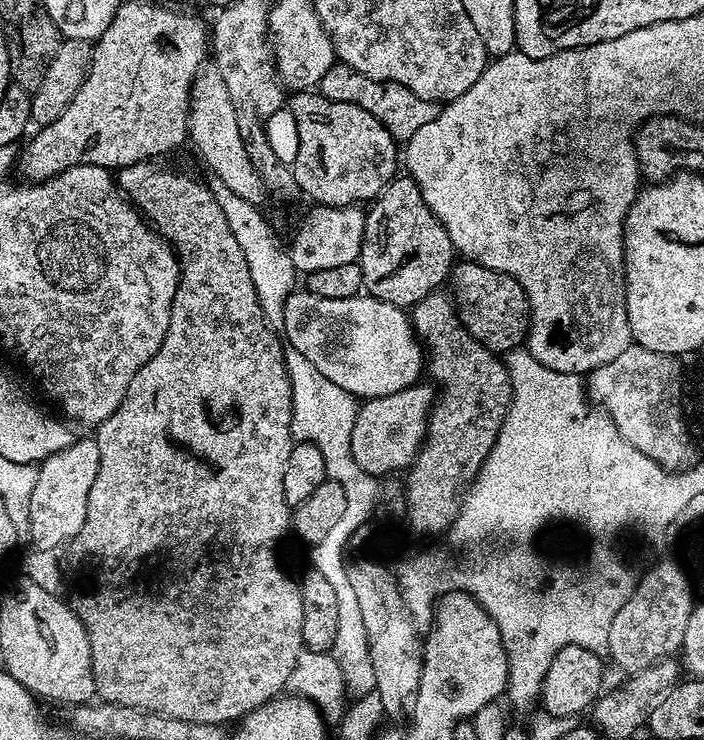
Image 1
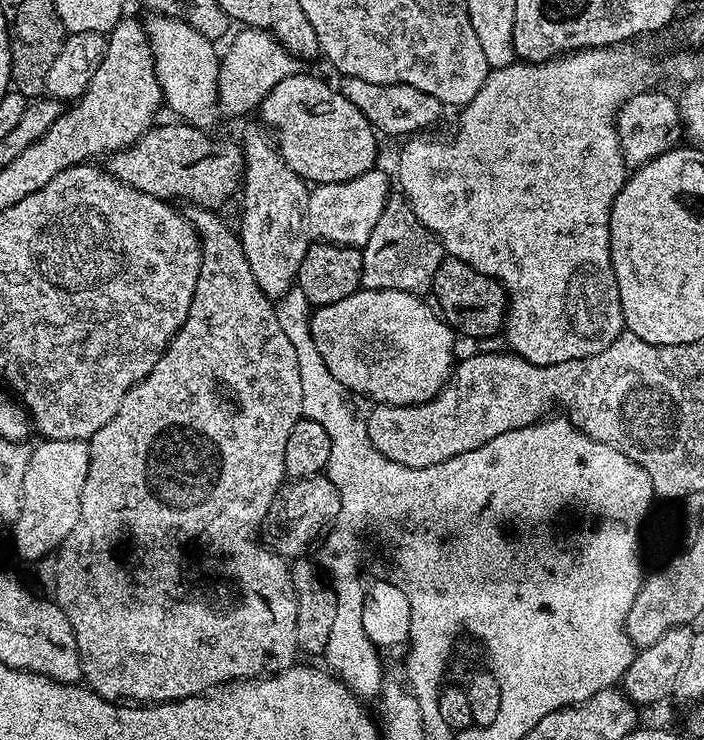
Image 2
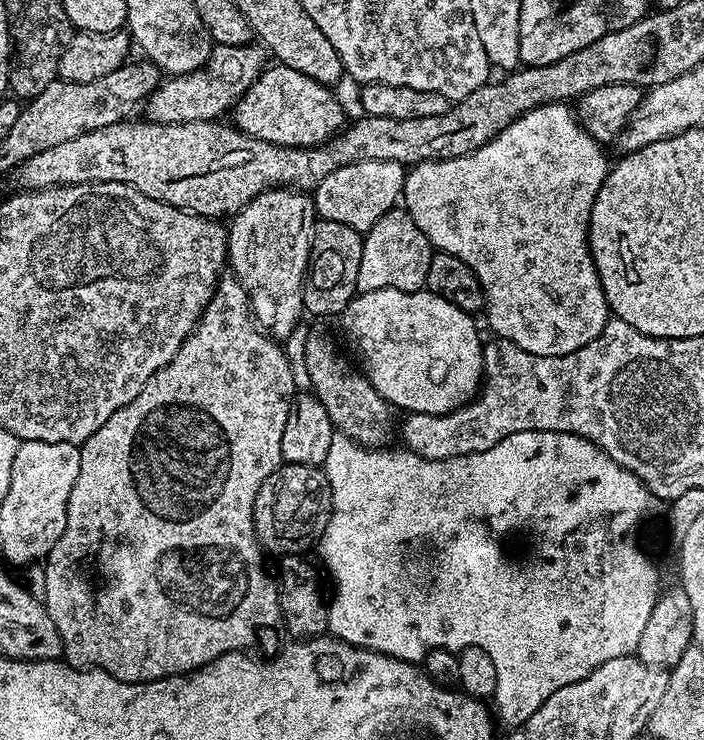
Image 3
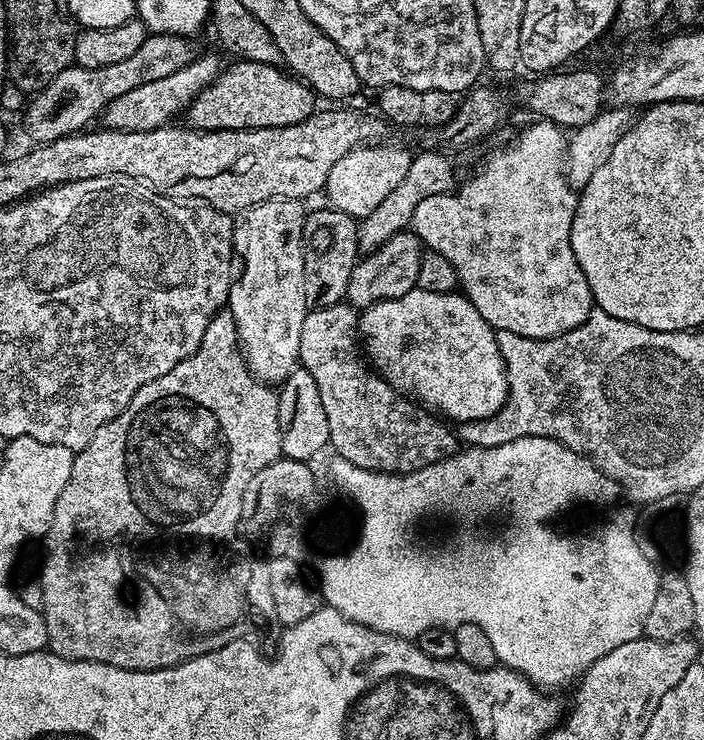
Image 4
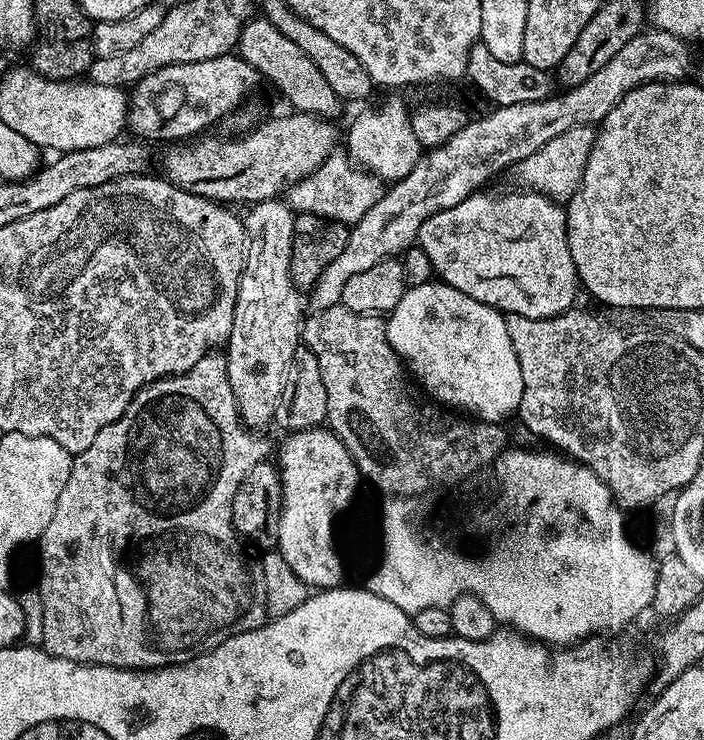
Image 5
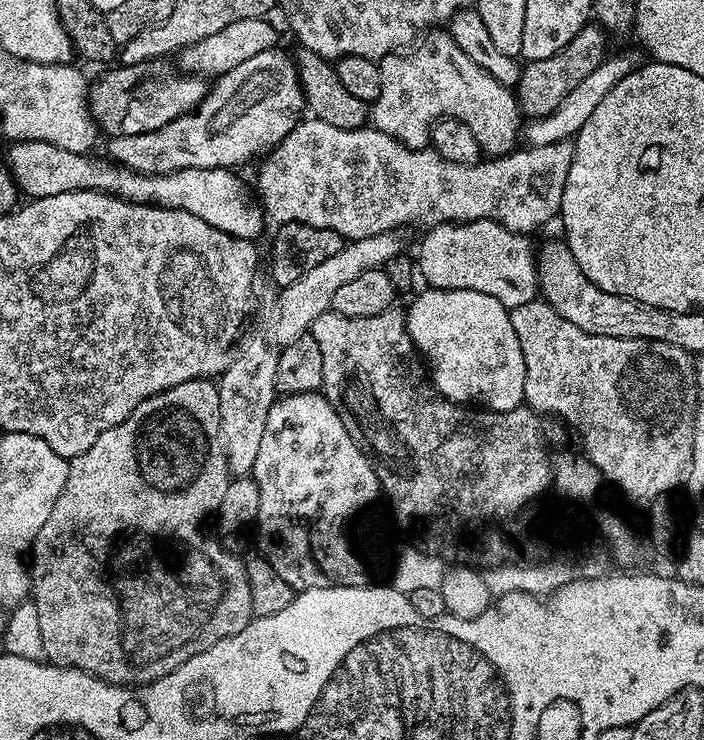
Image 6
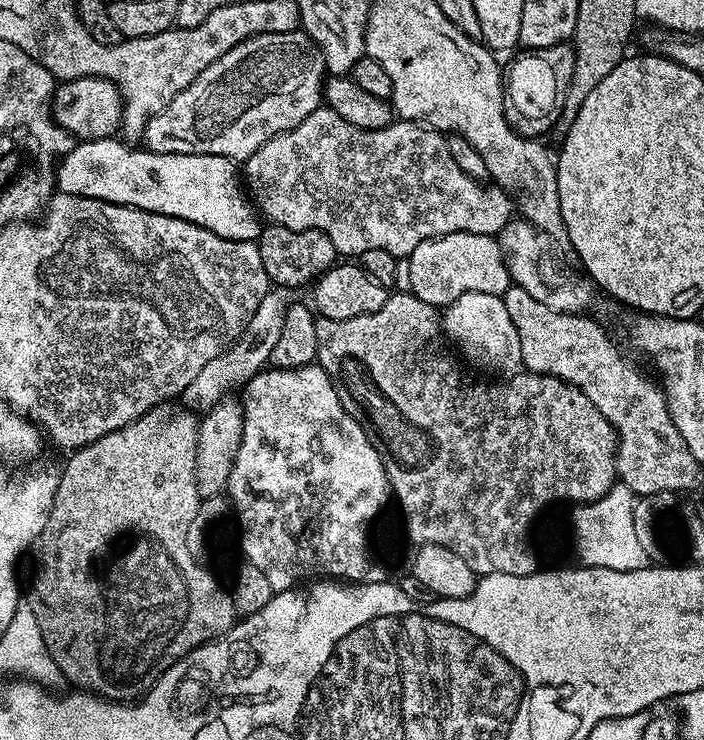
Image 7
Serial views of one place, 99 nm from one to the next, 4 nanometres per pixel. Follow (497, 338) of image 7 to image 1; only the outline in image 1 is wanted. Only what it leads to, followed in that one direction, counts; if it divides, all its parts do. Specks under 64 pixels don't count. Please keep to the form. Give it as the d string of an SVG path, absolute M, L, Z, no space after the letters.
M307 290L291 292L284 307L283 324L282 336L287 347L298 350L298 354L302 354L302 358L306 358L306 362L318 370L318 374L330 378L334 386L342 386L342 390L357 398L373 400L408 388L421 379L426 368L426 353L419 336L412 329L409 313L367 294L350 298L322 298Z

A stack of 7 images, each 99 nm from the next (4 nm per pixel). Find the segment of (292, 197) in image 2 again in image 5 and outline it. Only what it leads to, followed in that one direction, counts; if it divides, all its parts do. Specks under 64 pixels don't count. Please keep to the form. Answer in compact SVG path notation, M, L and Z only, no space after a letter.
M280 198L262 200L247 212L244 216L248 238L244 268L224 355L227 358L227 377L236 405L240 408L241 420L250 430L262 430L260 428L266 424L273 423L285 372L302 340L304 313L301 291L290 278L295 212Z

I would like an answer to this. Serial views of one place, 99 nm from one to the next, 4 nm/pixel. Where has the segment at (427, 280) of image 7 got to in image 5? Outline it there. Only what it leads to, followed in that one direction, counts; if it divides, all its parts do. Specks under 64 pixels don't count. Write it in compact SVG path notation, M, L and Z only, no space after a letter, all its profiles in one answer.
M481 190L468 196L458 206L436 212L426 222L422 222L422 230L418 237L418 245L426 252L432 263L432 271L443 283L454 286L454 290L462 290L462 294L470 294L470 298L478 298L478 302L489 304L491 308L498 308L505 314L521 316L522 318L550 318L569 311L576 300L576 288L578 292L578 277L574 258L570 258L570 246L568 245L568 213L557 201L549 196L543 196L541 192L531 190L516 190L520 192L508 192L505 196L487 196L487 191Z

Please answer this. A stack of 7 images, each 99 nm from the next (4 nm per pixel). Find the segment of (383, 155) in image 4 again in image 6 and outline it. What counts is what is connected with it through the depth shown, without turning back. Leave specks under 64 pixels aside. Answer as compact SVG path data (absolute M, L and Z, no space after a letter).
M447 31L440 32L432 40L432 48L416 48L405 56L389 54L380 64L382 94L370 105L370 124L379 132L390 134L407 148L427 148L430 144L432 125L445 118L461 120L470 126L474 138L478 138L481 153L504 156L522 136L522 113L511 87L500 84L478 62L462 52Z

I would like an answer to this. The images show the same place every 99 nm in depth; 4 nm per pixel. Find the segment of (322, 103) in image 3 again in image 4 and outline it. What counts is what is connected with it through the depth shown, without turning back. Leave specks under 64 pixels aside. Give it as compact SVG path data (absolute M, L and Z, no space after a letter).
M237 59L225 67L212 83L192 97L187 109L187 123L201 132L242 130L243 128L281 128L302 122L318 108L318 97L303 80L293 78L283 67Z

